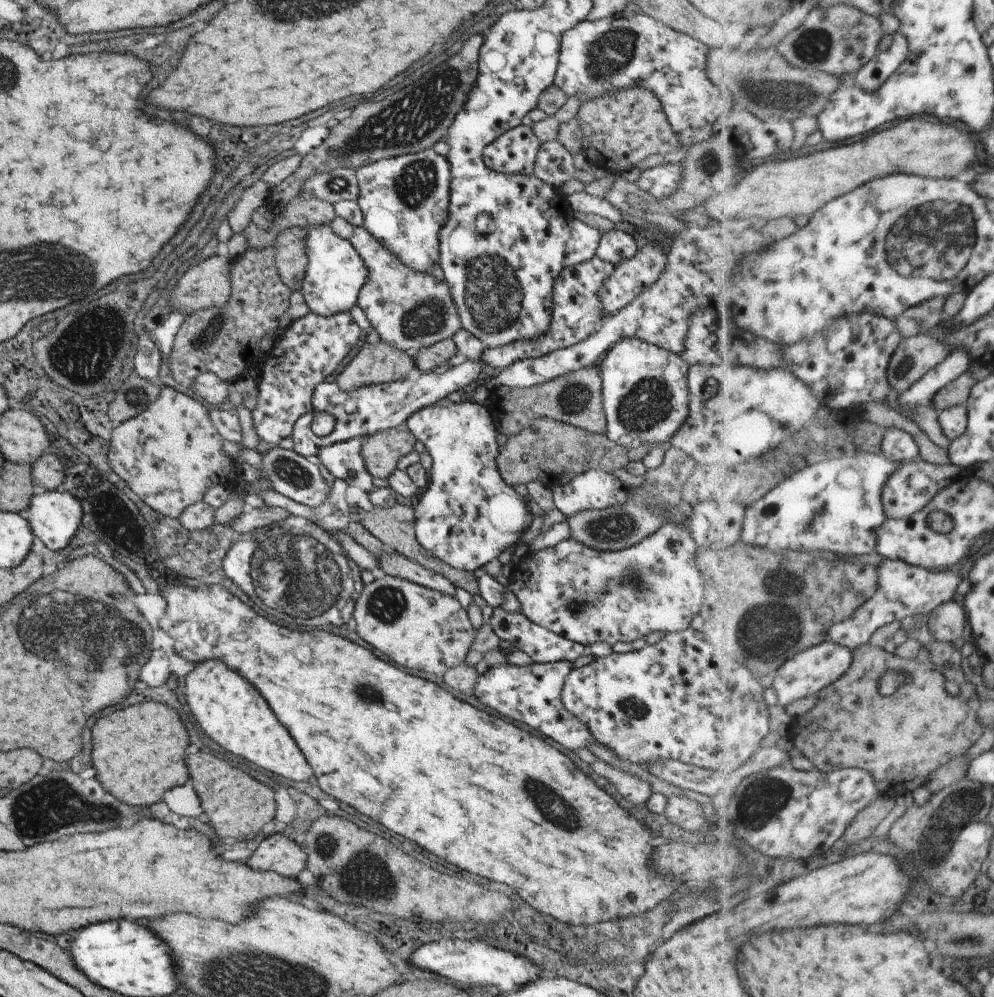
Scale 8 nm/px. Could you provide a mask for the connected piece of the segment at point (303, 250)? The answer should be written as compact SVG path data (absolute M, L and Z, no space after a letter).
M290 227L278 234L274 240L277 250L275 264L278 276L291 291L303 288L303 278L307 271L307 230L303 227Z

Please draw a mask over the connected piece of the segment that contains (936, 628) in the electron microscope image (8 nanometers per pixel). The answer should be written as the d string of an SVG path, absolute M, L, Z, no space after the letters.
M952 601L937 608L931 615L931 631L938 641L956 642L971 637L970 613L966 606Z

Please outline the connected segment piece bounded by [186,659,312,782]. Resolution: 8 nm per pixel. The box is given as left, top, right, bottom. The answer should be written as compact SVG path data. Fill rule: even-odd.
M203 660L196 664L187 674L186 700L204 732L228 752L298 782L308 781L312 776L312 768L304 754L280 724L268 701L249 680L224 664L223 660Z

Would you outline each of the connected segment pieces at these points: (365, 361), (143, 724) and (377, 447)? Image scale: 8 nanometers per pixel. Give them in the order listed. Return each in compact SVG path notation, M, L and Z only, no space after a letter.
M364 343L354 359L342 370L336 384L343 391L356 391L370 385L403 381L412 368L416 367L414 359L404 351L394 348L388 343L371 344Z
M144 702L132 708L116 710L102 716L92 730L92 764L98 770L98 778L108 792L132 806L150 806L162 800L164 792L188 782L186 766L186 748L188 748L188 730L182 720L178 722L178 712L160 702Z
M397 428L378 431L363 442L361 453L373 478L388 478L402 456L414 450L415 436Z

